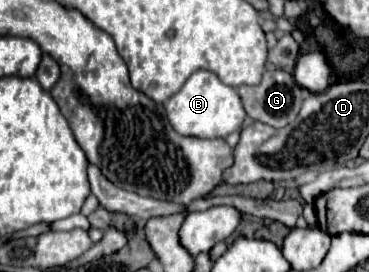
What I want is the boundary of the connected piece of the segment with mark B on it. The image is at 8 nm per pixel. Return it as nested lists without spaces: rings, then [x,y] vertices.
[[[210,70],[194,72],[184,82],[184,86],[170,100],[164,102],[164,108],[166,108],[172,128],[178,134],[196,136],[196,138],[226,138],[230,132],[240,130],[240,126],[246,118],[238,90],[234,86],[224,84]]]

